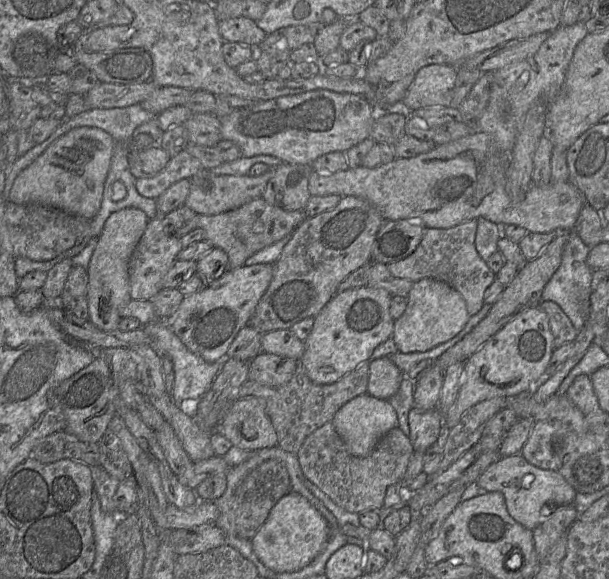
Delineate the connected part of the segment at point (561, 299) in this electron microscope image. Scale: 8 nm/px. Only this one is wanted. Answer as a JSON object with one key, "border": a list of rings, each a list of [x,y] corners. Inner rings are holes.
{"border":[[[575,231],[571,232],[561,264],[542,292],[542,300],[557,303],[577,330],[581,330],[584,326],[591,296],[593,270],[587,264],[590,250],[591,248],[582,241]]]}

